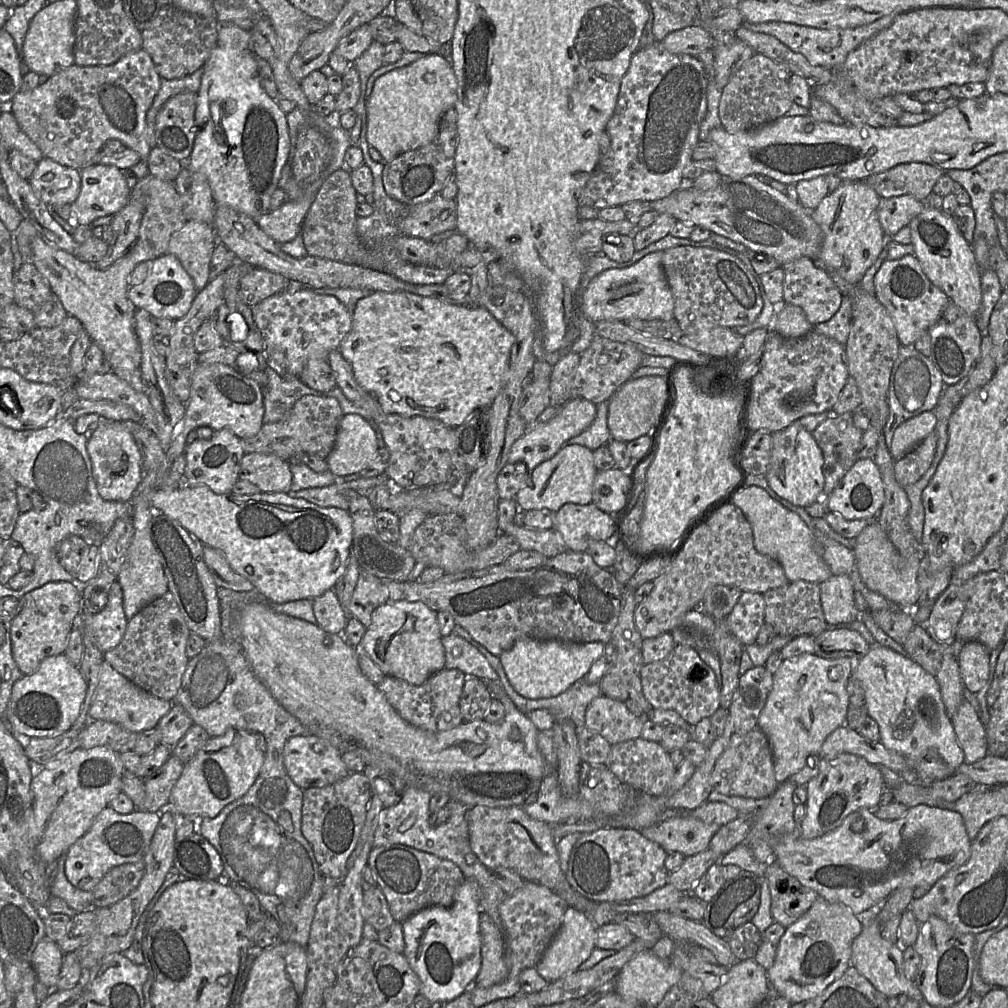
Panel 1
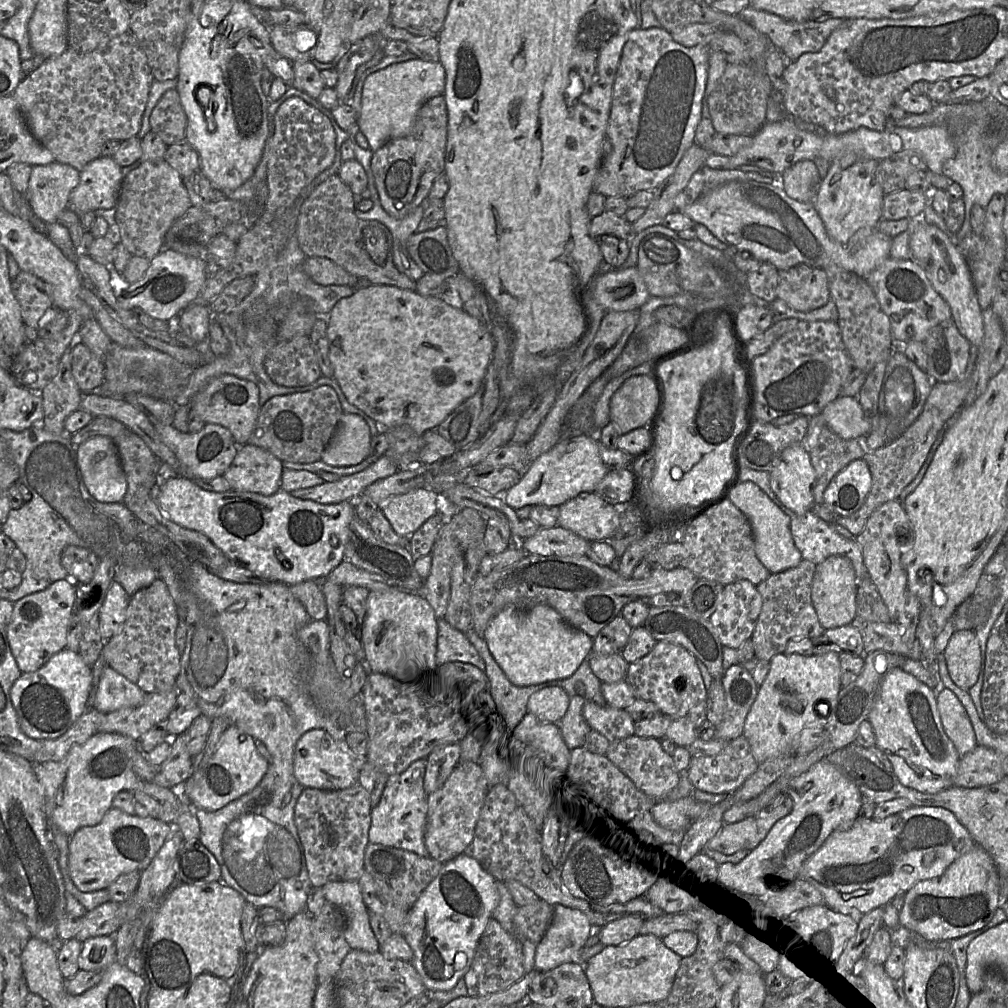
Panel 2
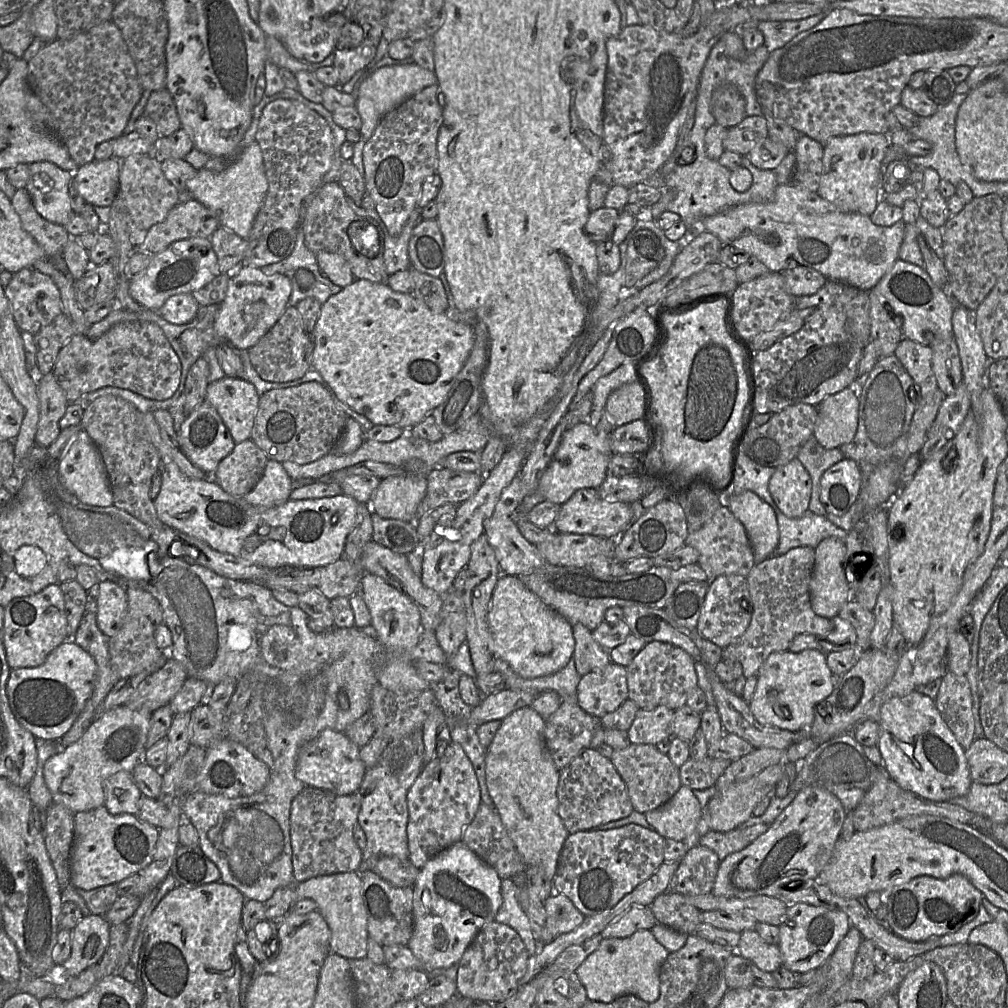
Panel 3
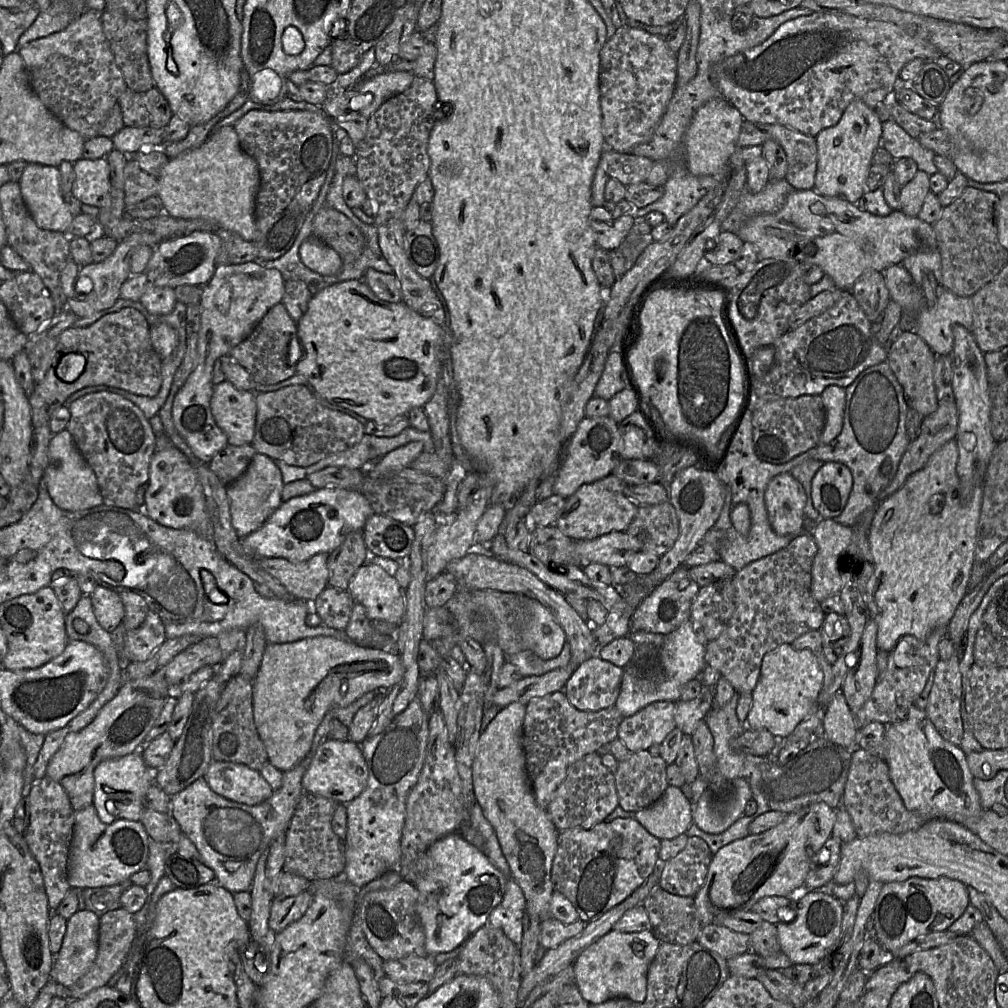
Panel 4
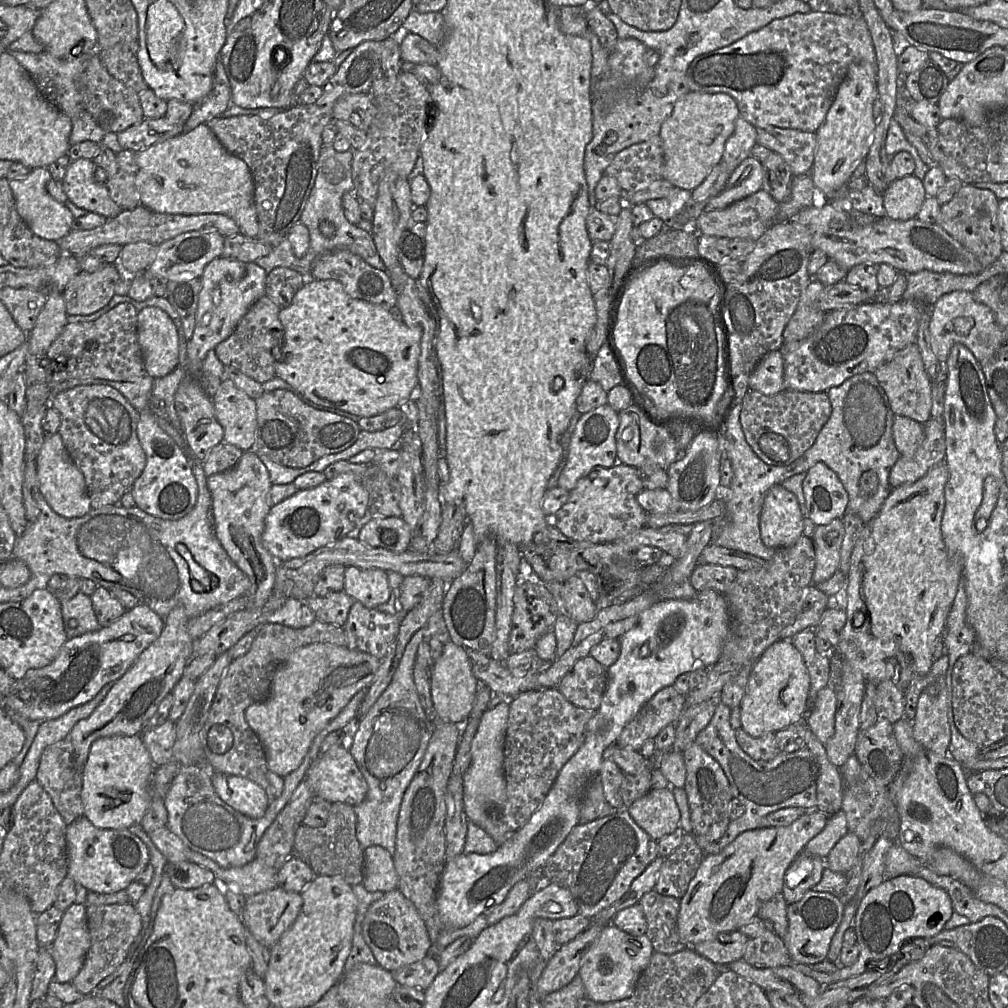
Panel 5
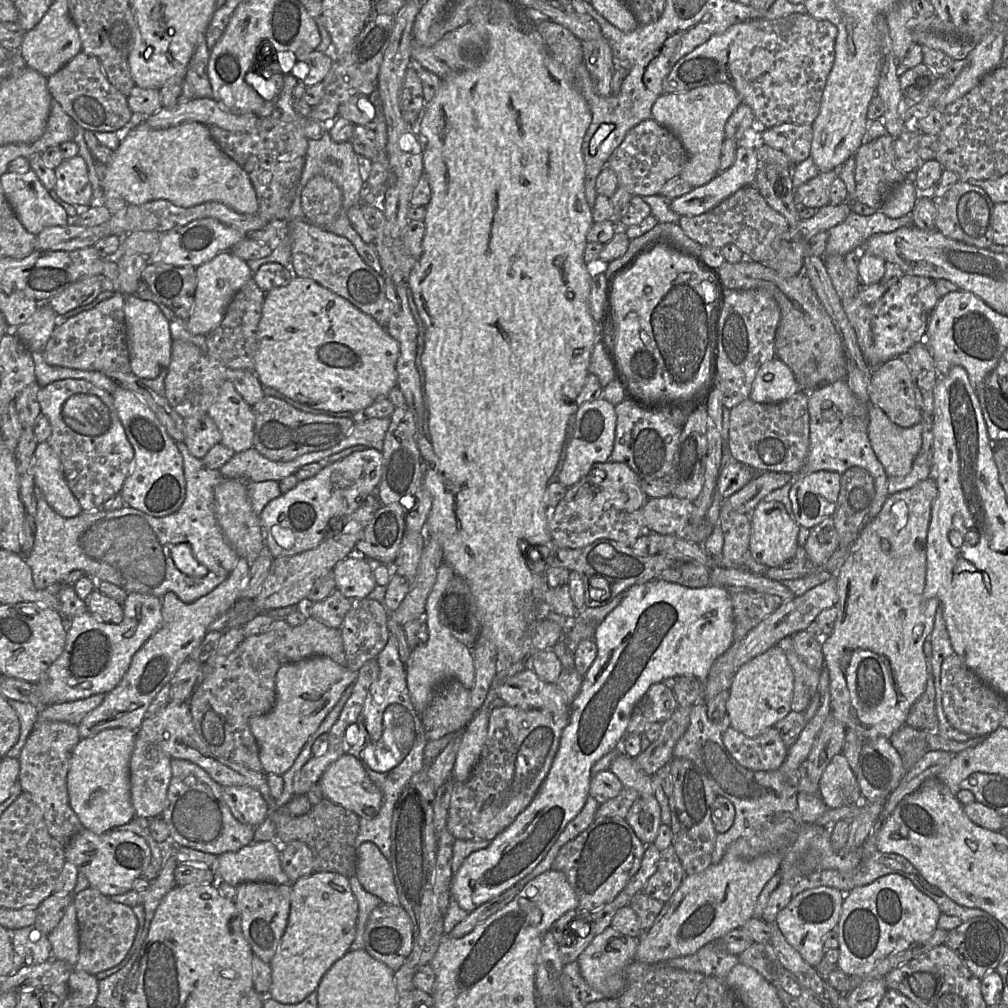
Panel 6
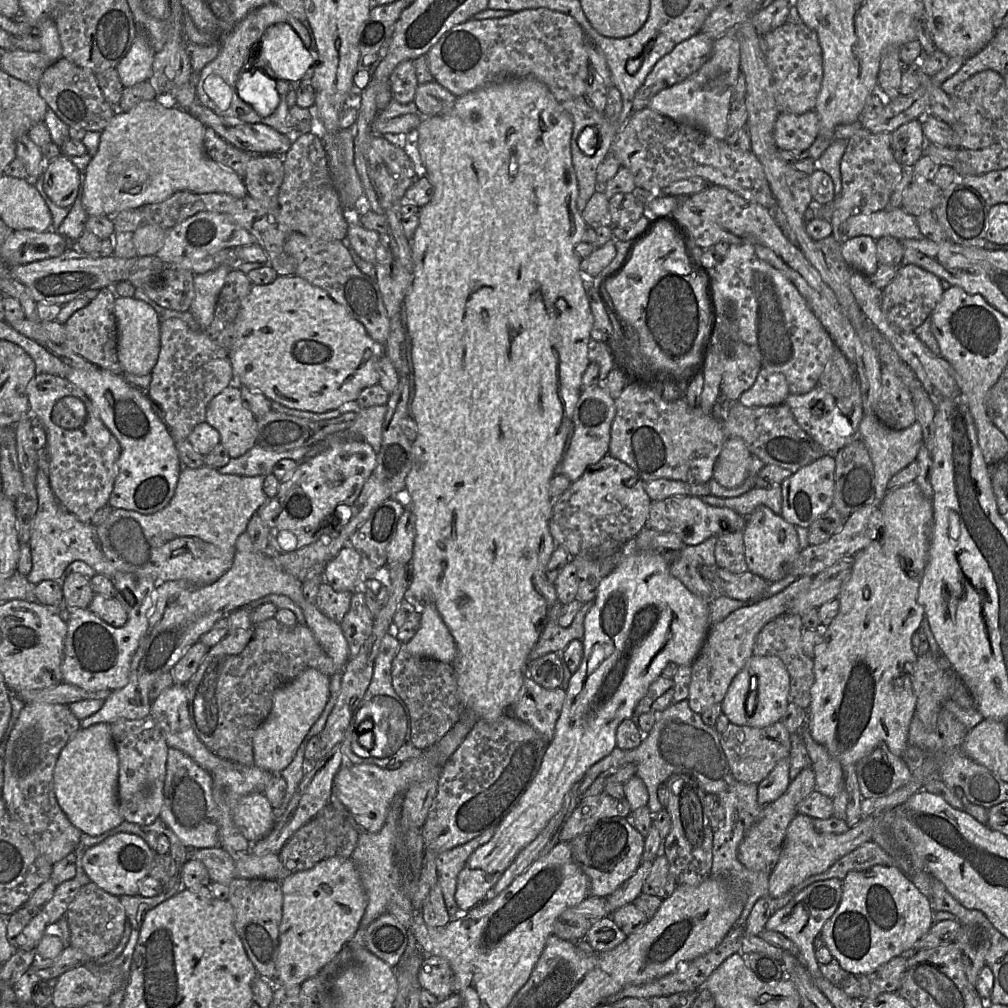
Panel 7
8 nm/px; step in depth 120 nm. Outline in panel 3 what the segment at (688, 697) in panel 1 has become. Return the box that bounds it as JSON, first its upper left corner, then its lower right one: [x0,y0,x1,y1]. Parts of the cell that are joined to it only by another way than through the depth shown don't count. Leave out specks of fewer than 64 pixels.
[626,641,698,711]

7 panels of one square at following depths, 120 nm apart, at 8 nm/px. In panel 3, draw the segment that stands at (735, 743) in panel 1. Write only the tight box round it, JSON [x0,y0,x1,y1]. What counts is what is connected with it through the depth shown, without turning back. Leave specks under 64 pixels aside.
[679,756,731,789]

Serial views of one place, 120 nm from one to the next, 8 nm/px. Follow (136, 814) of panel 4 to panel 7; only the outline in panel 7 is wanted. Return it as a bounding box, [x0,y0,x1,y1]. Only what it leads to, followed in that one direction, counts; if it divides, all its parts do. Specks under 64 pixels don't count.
[53,723,124,836]

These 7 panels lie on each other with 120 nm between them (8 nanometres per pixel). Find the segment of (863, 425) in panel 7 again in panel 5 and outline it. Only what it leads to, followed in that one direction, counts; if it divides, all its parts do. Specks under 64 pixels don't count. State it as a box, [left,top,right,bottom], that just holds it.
[892,416,924,456]

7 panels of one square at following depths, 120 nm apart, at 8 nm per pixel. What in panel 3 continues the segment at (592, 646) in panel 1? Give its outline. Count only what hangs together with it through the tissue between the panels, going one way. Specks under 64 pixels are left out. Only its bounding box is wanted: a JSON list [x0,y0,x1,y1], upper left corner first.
[488,575,575,679]

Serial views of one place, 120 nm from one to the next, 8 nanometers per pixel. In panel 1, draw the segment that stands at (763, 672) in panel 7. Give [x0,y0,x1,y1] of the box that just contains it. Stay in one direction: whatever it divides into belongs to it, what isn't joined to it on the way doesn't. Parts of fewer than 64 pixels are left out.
[757,654,854,784]

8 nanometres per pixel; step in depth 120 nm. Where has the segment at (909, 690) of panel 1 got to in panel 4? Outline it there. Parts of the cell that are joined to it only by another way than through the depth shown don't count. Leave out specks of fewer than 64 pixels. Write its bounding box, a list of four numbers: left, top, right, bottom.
[885,704,983,821]

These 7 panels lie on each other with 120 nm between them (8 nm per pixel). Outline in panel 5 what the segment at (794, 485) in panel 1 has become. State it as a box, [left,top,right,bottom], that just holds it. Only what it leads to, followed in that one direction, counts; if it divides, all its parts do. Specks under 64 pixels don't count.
[759,484,803,550]

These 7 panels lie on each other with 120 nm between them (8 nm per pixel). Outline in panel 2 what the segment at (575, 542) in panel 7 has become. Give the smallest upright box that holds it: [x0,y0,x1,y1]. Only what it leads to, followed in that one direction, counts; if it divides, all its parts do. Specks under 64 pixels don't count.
[557,492,621,542]

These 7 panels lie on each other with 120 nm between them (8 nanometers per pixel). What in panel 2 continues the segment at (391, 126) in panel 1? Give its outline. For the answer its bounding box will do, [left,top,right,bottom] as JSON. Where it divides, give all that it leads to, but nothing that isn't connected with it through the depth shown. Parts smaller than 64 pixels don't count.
[357,59,446,151]

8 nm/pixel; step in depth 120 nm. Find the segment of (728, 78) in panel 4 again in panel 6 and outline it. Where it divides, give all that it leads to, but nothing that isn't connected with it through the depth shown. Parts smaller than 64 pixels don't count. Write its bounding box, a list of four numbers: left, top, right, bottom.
[663,13,837,129]

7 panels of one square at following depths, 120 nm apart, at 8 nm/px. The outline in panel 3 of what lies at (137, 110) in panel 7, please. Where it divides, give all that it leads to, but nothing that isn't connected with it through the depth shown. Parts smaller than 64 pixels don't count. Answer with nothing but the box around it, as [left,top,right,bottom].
[186,95,275,239]

